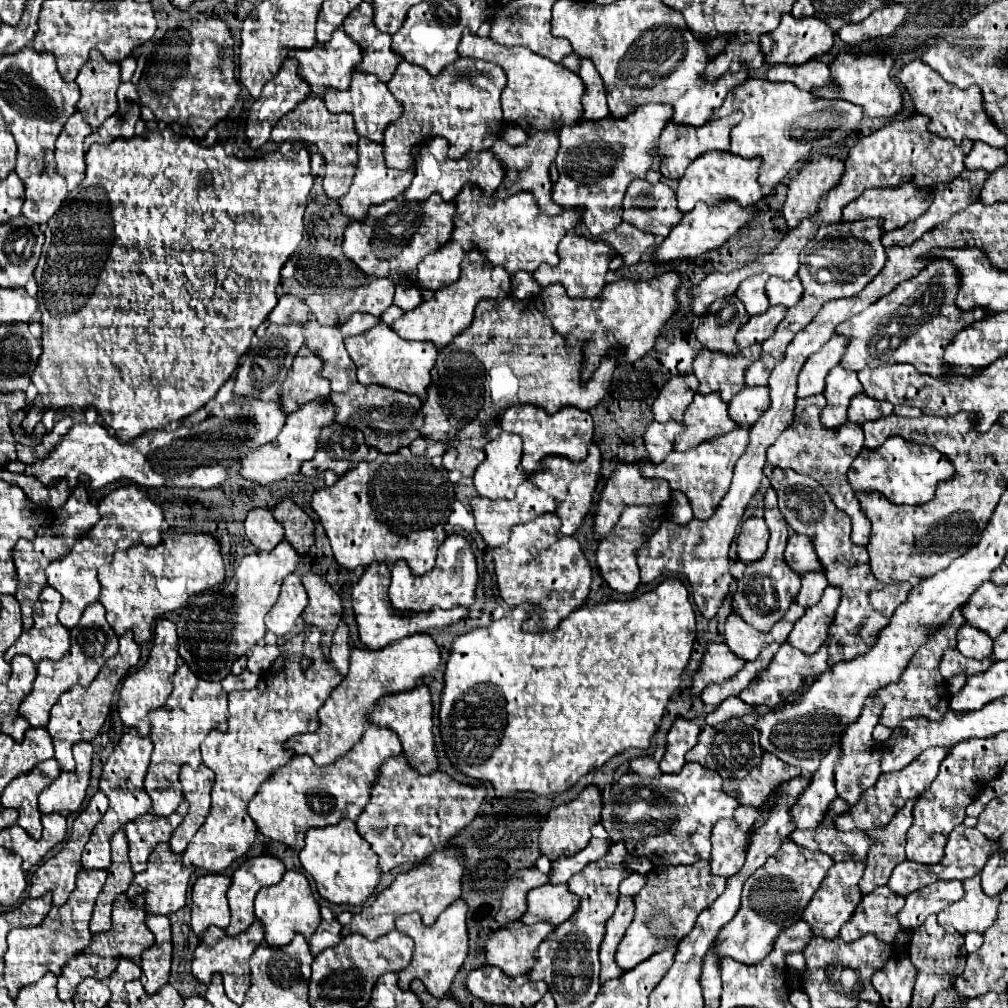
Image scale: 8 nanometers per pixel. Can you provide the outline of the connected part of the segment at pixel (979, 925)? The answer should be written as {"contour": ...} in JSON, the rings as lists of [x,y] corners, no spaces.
{"contour":[[[979,875],[963,881],[965,895],[961,901],[945,907],[937,917],[941,925],[953,925],[959,933],[983,933],[997,921],[999,897],[987,897],[981,891]]]}

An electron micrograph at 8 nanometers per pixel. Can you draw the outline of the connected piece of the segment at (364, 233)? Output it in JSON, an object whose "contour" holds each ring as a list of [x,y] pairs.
{"contour":[[[351,221],[345,229],[343,253],[361,271],[375,275],[377,257],[373,255],[373,227],[363,221]]]}

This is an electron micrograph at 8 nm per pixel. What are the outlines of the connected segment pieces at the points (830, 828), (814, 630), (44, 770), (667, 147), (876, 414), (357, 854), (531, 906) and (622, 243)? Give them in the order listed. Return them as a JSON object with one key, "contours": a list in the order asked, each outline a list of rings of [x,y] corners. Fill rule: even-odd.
{"contours":[[[[829,817],[817,829],[793,831],[788,837],[795,843],[805,843],[809,837],[809,851],[829,853],[835,861],[865,861],[869,847],[873,847],[873,839],[867,833],[841,833]]],[[[829,585],[821,601],[815,607],[805,609],[805,615],[795,623],[787,641],[793,647],[801,649],[805,655],[815,653],[829,635],[829,627],[833,625],[833,611],[837,611],[839,597],[841,597],[841,591]]],[[[49,759],[45,763],[39,763],[29,775],[21,775],[5,787],[5,793],[1,795],[3,807],[15,807],[19,811],[17,825],[21,825],[33,839],[41,839],[41,813],[37,807],[39,793],[57,779],[61,773],[61,767],[55,759]]],[[[735,111],[731,115],[731,121],[709,121],[701,127],[689,127],[689,125],[675,125],[675,123],[667,123],[661,139],[659,139],[659,157],[661,157],[661,173],[663,177],[669,179],[681,179],[681,175],[685,173],[685,169],[689,167],[689,163],[693,163],[697,157],[701,157],[703,153],[711,151],[711,149],[727,149],[729,147],[729,133],[731,133],[731,125],[741,119],[741,111]]],[[[859,393],[851,399],[849,405],[849,421],[863,425],[865,421],[875,421],[881,417],[887,417],[893,413],[893,405],[885,401],[877,401],[873,397],[867,397],[865,393]]],[[[345,819],[327,827],[311,827],[305,833],[305,847],[299,851],[301,865],[317,881],[315,887],[319,895],[331,903],[361,905],[379,881],[377,853],[371,851],[369,843],[357,833],[351,819]]],[[[545,883],[527,893],[527,911],[521,917],[523,923],[547,921],[553,925],[563,923],[577,911],[577,895],[569,891],[567,883]]],[[[621,223],[613,231],[607,231],[605,235],[599,237],[601,241],[609,243],[615,253],[625,257],[625,265],[637,263],[643,253],[649,253],[659,241],[655,235],[645,235],[643,231],[637,231],[629,223]]]]}

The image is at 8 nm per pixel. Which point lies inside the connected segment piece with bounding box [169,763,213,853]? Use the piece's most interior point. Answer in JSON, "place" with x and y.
{"place":[197,783]}

